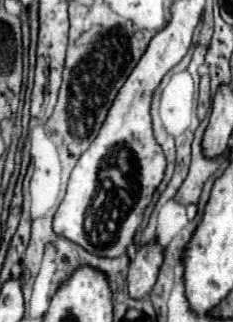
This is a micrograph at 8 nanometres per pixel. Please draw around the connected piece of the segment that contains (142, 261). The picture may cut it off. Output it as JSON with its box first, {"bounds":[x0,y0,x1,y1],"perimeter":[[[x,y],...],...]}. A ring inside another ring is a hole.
{"bounds":[127,241,163,299],"perimeter":[[[157,241],[143,245],[137,251],[135,259],[129,265],[129,275],[127,275],[129,295],[133,299],[141,299],[153,289],[161,263],[163,263],[163,251],[157,245]]]}

